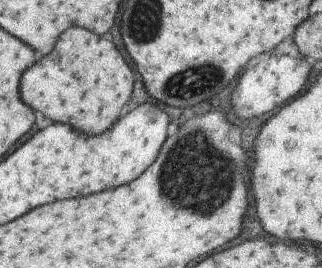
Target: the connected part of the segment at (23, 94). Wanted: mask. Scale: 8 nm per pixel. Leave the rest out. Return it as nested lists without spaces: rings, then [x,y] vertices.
[[[68,28],[60,34],[60,66],[56,42],[50,54],[22,72],[18,94],[28,108],[42,112],[42,116],[94,136],[116,122],[120,108],[130,98],[132,82],[128,64],[110,40],[94,36],[82,28]]]

